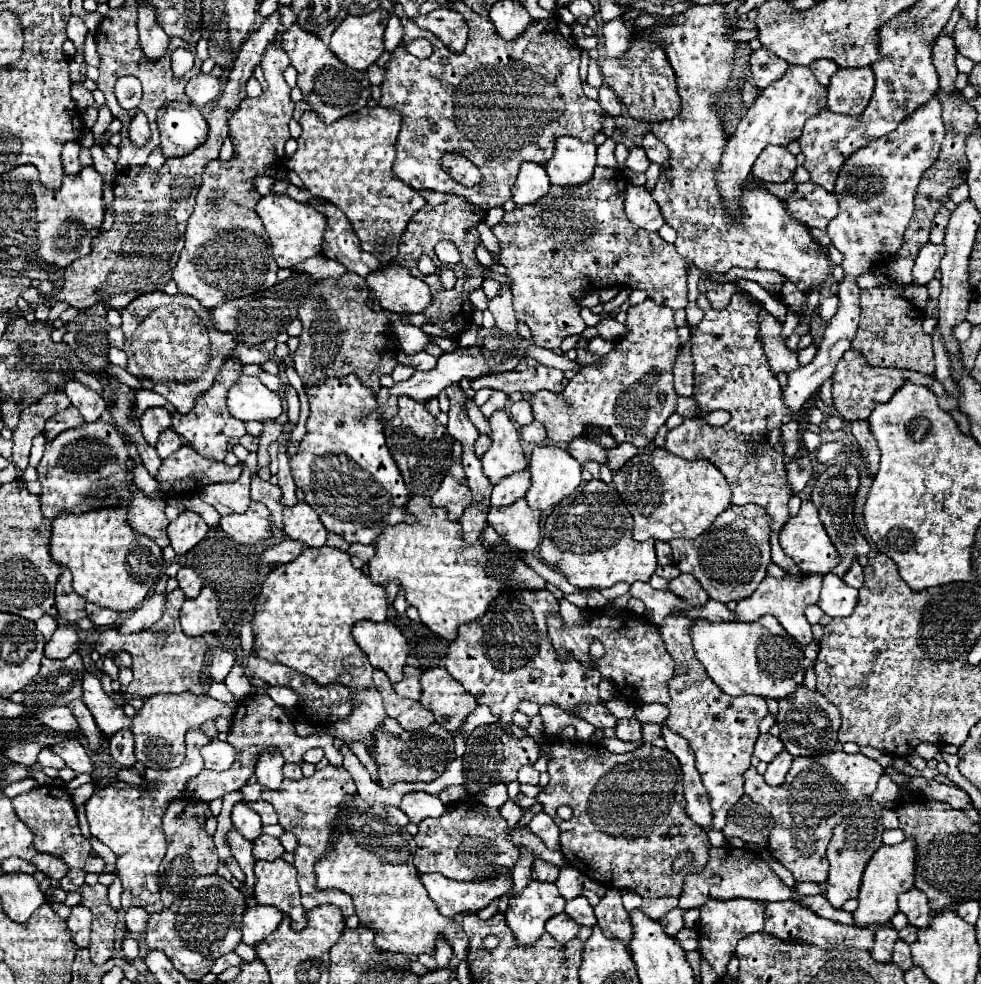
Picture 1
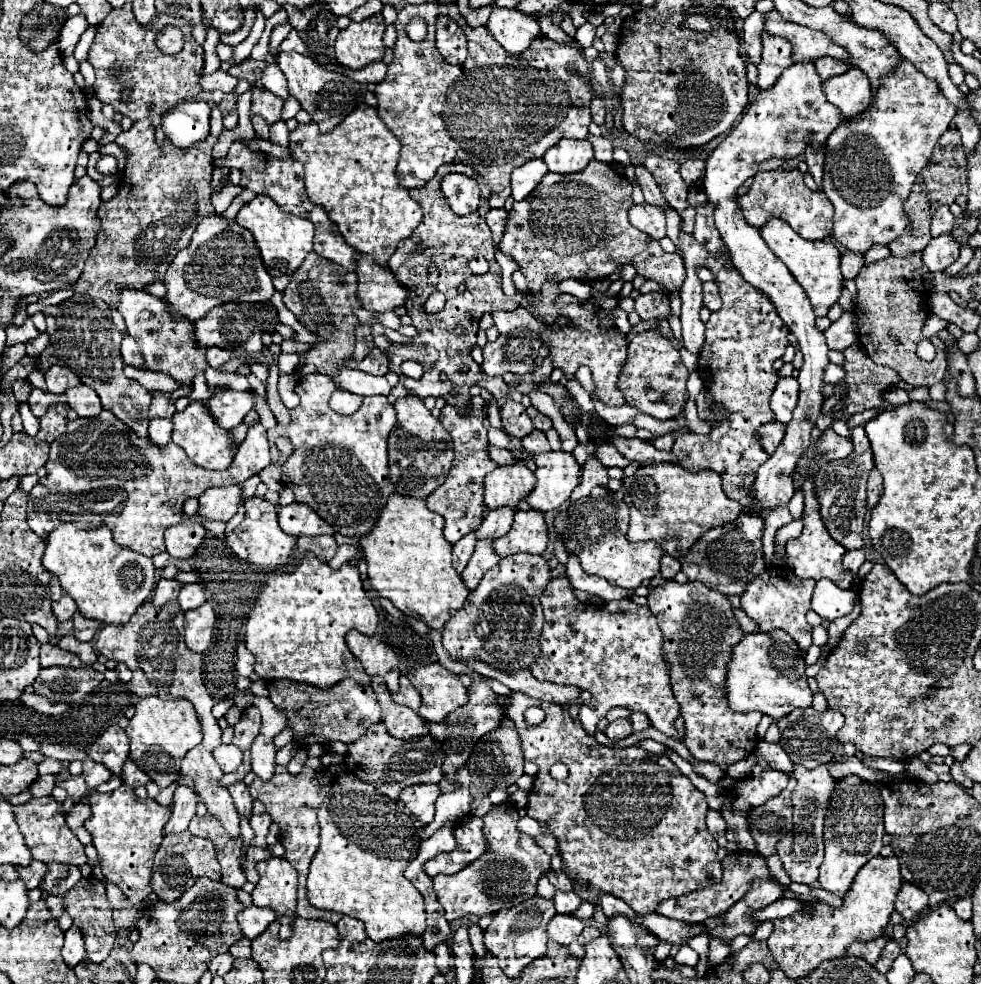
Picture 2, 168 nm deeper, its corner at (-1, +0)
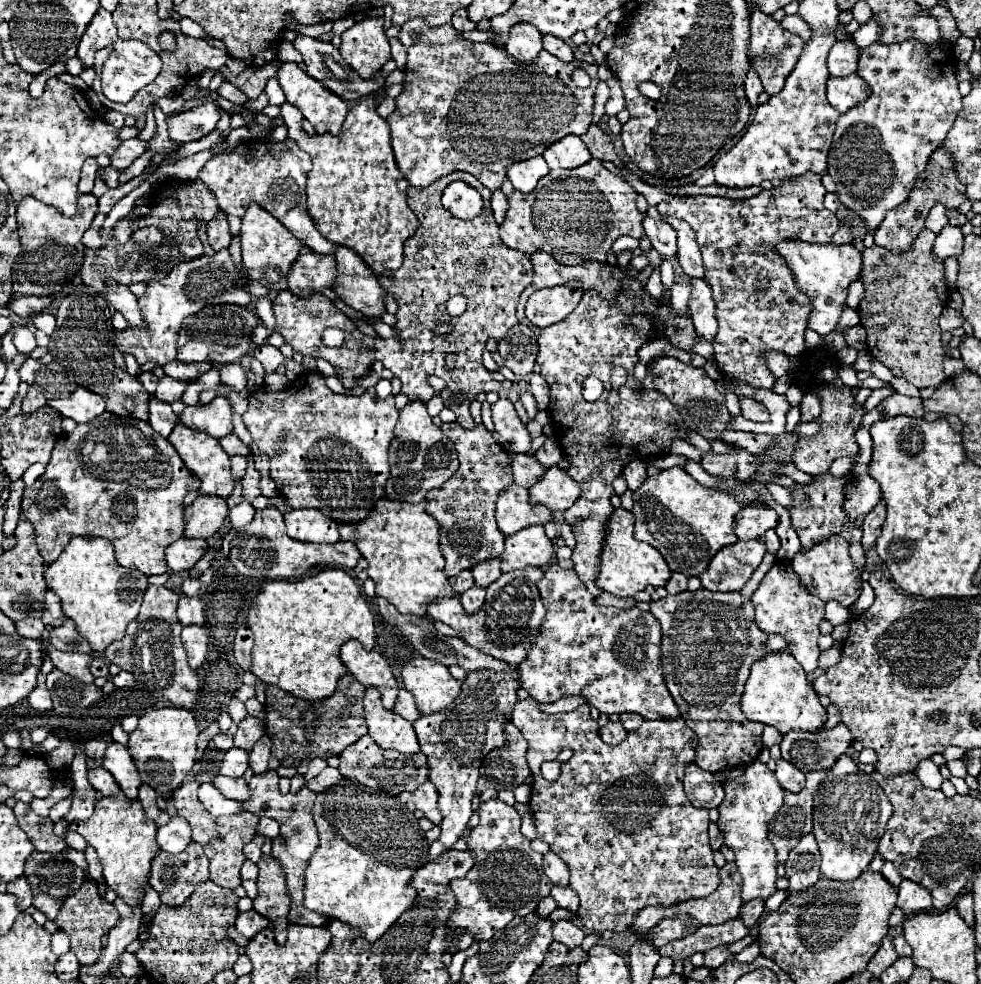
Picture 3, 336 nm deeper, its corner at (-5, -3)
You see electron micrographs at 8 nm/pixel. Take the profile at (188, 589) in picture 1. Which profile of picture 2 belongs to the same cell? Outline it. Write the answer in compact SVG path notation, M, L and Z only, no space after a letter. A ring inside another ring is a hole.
M184 584L180 594L178 594L178 602L182 606L182 610L192 610L202 606L202 602L206 600L204 590L200 584Z

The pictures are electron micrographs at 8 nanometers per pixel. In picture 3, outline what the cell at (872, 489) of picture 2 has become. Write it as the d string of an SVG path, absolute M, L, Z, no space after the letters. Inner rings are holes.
M880 501L864 519L862 523L862 529L864 529L864 537L862 537L862 547L864 551L868 553L870 549L876 547L876 539L878 539L878 533L884 525L884 519L886 519L886 505L884 501Z

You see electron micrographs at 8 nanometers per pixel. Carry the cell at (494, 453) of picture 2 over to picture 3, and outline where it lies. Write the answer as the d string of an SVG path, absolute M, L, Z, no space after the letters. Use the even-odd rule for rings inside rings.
M512 453L512 473L514 473L514 483L530 489L536 481L540 481L544 467L532 457L532 455L516 455Z

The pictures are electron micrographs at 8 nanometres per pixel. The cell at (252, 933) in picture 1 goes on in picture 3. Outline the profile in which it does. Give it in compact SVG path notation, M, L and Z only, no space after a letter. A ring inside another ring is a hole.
M254 909L252 911L246 911L246 913L238 913L238 919L236 919L236 931L240 935L244 935L246 939L254 937L258 931L266 929L266 927L272 927L270 921L266 921L266 917L262 917L260 913L256 913Z

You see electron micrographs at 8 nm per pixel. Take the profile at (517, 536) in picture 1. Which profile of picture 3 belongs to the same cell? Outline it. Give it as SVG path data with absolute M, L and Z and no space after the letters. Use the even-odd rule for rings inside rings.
M532 525L520 533L506 537L506 549L502 553L502 573L532 567L544 567L554 555L554 545L546 537L542 525Z

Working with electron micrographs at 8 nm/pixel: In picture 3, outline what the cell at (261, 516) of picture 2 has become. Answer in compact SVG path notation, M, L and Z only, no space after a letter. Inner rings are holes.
M262 509L256 511L256 517L246 527L238 529L230 543L230 563L242 575L258 577L258 579L296 579L302 577L316 565L330 565L338 561L346 561L348 569L354 569L360 559L360 551L352 543L334 543L334 545L318 545L318 543L300 543L286 535L284 517L278 509Z

